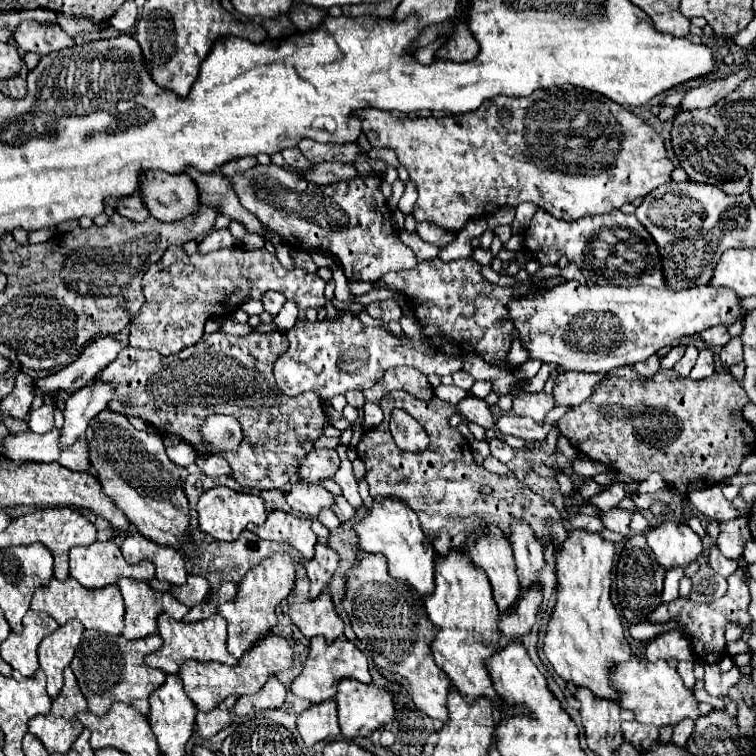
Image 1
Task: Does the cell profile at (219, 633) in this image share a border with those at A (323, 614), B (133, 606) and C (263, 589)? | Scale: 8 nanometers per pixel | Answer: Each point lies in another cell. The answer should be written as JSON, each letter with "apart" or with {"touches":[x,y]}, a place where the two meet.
{"A":"apart","B":{"touches":[169,614]},"C":{"touches":[227,635]}}

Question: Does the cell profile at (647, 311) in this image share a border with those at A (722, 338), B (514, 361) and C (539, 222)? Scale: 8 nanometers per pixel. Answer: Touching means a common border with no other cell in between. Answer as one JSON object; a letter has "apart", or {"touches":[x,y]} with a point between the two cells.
{"A":{"touches":[712,326]},"B":{"touches":[523,347]},"C":{"touches":[625,286]}}

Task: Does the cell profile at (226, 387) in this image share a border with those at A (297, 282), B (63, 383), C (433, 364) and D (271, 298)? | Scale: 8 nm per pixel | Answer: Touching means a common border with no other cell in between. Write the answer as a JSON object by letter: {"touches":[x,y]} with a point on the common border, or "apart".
{"A":{"touches":[171,353]},"B":{"touches":[108,364]},"C":{"touches":[276,382]},"D":"apart"}

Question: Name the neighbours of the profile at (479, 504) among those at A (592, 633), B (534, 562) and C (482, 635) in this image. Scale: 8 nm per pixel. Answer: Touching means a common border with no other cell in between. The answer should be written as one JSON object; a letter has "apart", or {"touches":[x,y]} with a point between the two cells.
{"A":{"touches":[564,540]},"B":{"touches":[527,522]},"C":{"touches":[448,550]}}

